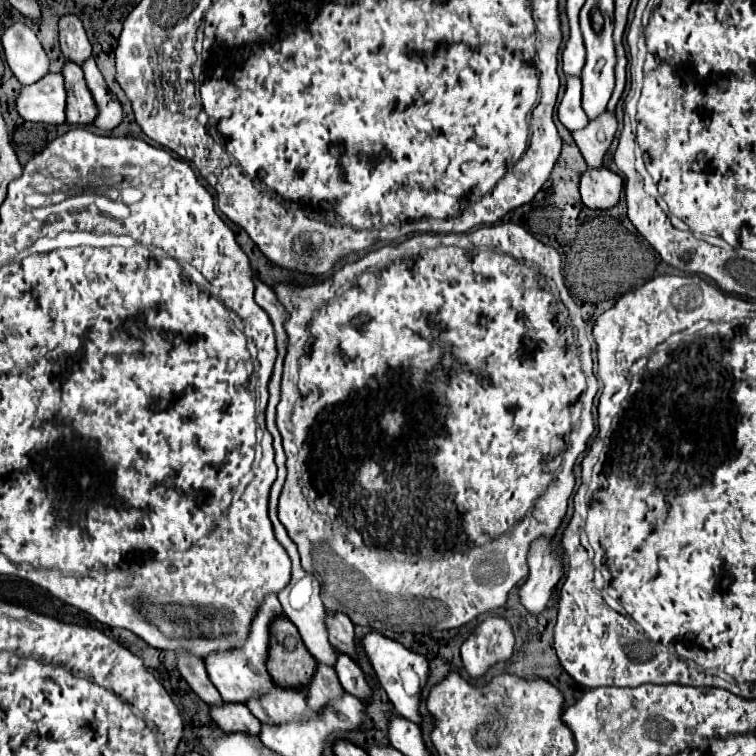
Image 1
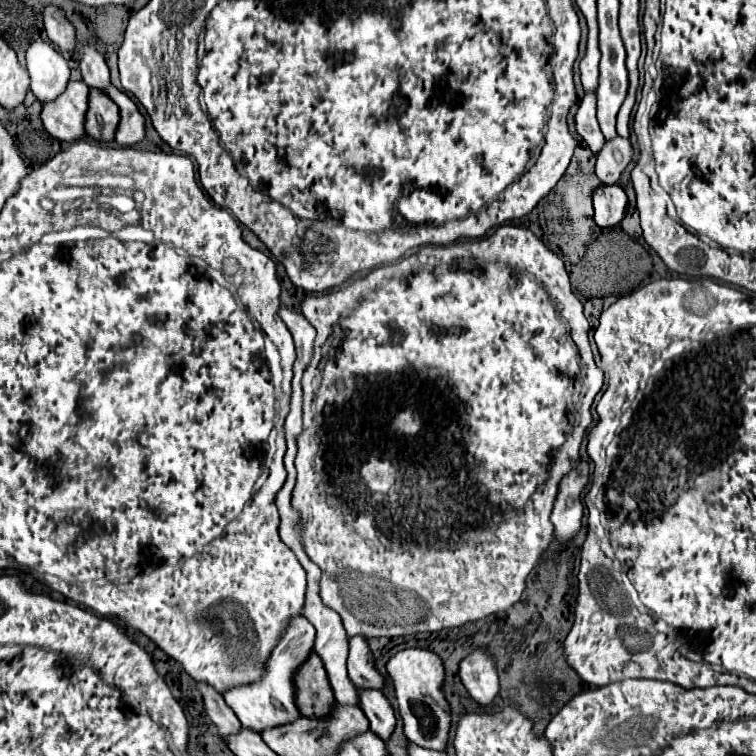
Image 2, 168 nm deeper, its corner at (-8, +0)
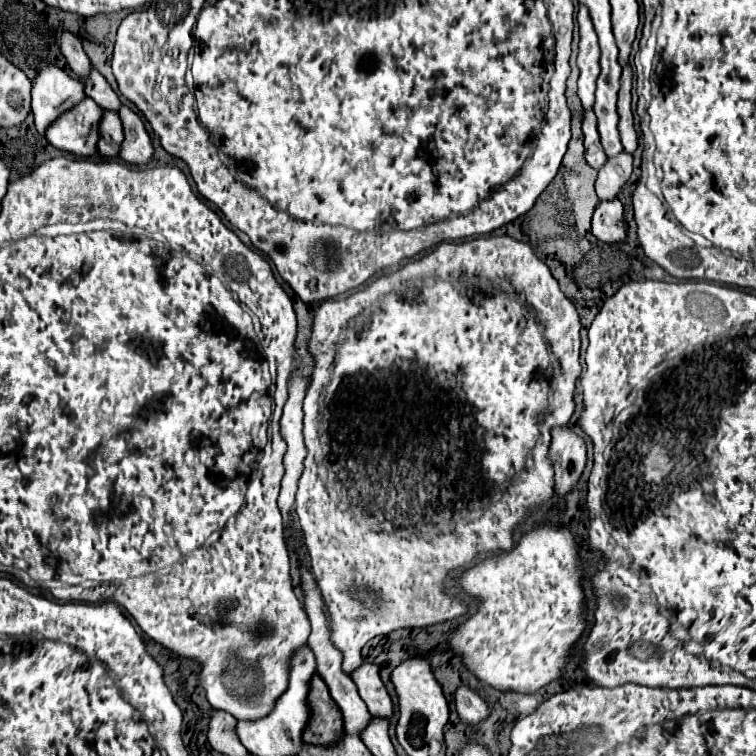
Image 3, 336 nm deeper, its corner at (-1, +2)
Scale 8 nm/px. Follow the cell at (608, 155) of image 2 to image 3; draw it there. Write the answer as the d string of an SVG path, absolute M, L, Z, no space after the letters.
M622 152L618 158L608 158L606 166L598 172L596 194L600 200L614 200L622 186L632 176L632 156Z

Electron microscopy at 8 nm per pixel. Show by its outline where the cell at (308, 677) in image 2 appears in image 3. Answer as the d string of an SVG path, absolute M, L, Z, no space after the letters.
M318 674L312 678L310 708L312 718L304 730L304 742L312 746L334 746L344 734L342 712L332 700L324 680Z

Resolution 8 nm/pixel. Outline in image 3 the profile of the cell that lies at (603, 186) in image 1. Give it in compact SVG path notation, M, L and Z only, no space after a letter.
M620 200L600 202L592 216L592 234L606 244L624 244L628 236L628 224Z

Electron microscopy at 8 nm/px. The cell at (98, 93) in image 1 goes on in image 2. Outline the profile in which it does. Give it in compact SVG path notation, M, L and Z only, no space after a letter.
M107 86L105 94L119 106L121 120L115 132L115 142L119 146L133 146L145 138L145 118L141 116L135 102L115 86Z

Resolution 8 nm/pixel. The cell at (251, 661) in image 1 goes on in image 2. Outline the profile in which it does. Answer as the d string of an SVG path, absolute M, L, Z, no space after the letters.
M293 616L293 620L287 622L285 632L281 634L277 646L273 648L265 664L265 674L255 682L227 688L223 696L229 708L241 720L243 728L253 728L257 732L263 732L273 724L287 724L289 720L293 720L293 716L297 716L299 710L293 700L293 672L297 672L301 662L309 658L313 650L313 640L315 640L315 628L303 616Z

